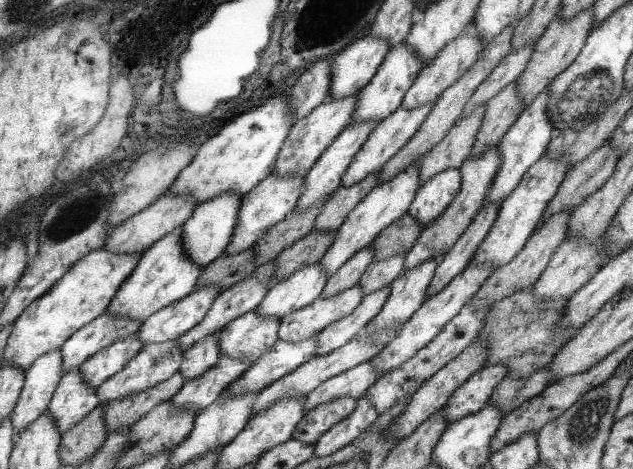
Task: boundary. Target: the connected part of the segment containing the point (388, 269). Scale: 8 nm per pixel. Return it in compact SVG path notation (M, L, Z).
M404 251L399 253L399 255L395 255L395 257L391 256L369 265L358 282L362 286L364 296L390 286L402 274L406 256L407 252Z

